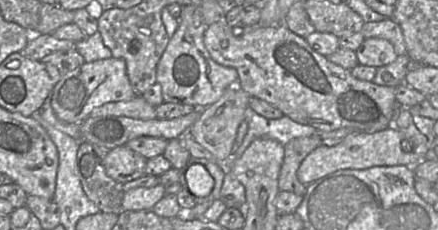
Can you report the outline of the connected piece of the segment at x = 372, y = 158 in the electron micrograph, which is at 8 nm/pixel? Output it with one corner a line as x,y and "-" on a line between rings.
393,125
374,133
350,134
343,141
334,146
315,148
301,163
297,176
301,183
308,185
328,174
341,169
367,169
376,166
414,166
419,163
420,155
411,151
405,152
401,148
404,135

